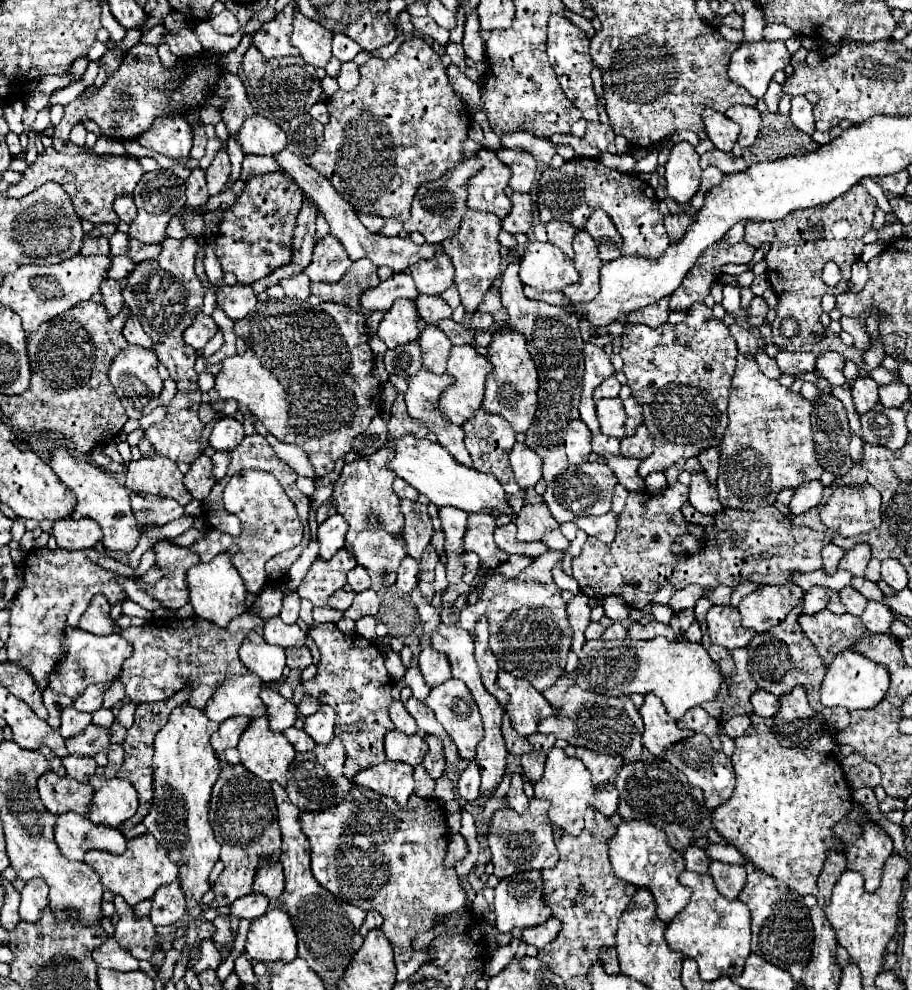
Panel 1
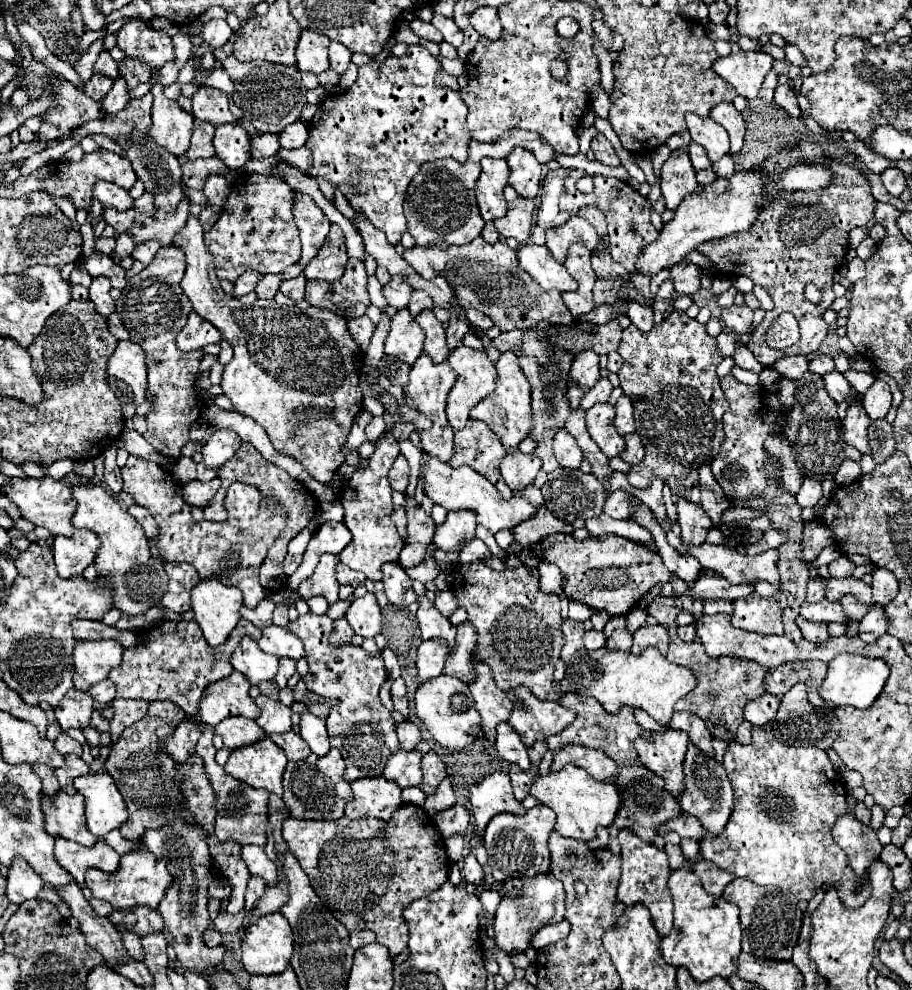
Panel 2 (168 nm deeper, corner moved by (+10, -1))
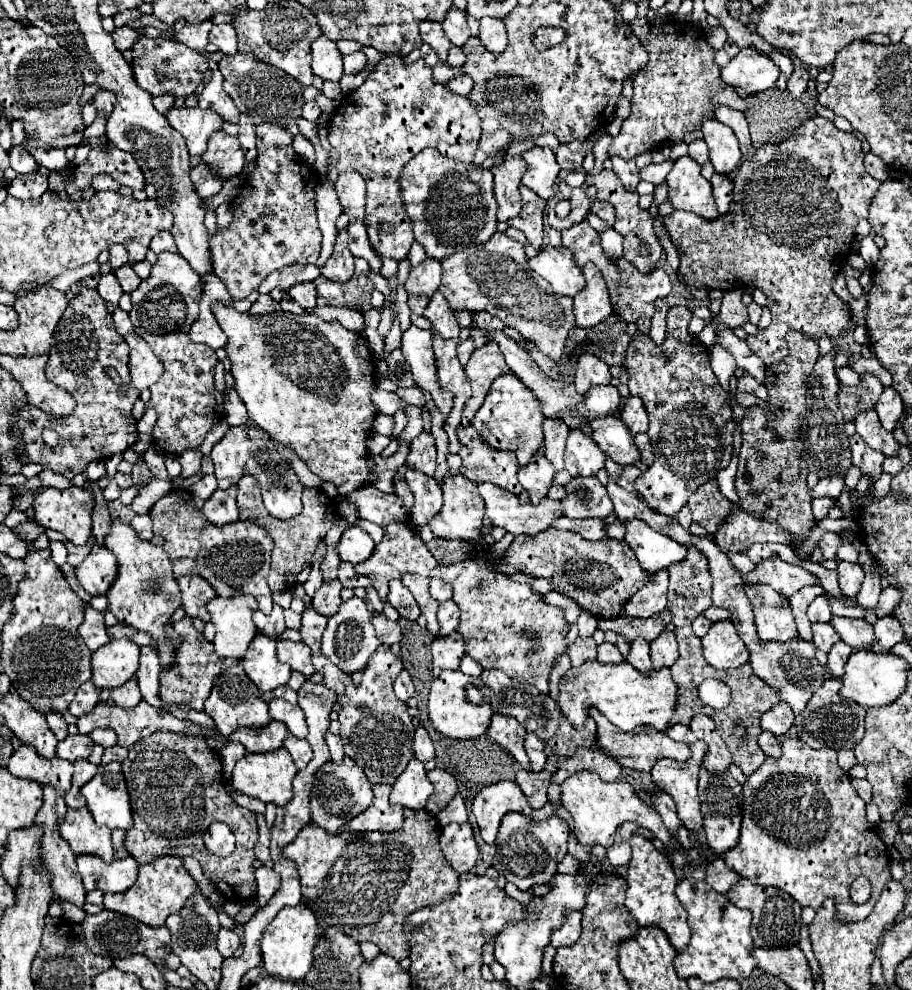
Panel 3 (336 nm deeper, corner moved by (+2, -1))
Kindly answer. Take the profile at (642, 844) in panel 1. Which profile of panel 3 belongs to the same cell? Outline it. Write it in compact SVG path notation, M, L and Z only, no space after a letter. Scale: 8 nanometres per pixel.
M633 835L629 839L629 843L633 847L633 857L629 861L629 871L627 871L629 889L627 889L625 907L631 911L631 915L637 919L639 925L661 927L677 951L685 949L685 945L689 943L691 931L687 929L687 911L683 909L683 905L679 903L679 899L675 895L677 877L673 873L669 859L661 851L657 851L649 839L645 839L641 835Z

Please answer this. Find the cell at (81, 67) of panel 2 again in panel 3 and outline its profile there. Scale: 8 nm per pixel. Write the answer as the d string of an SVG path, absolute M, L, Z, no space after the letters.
M119 27L119 29L115 29L115 31L111 33L111 37L113 37L117 49L121 49L121 51L131 49L133 43L139 39L139 35L137 35L133 29L129 29L129 27Z

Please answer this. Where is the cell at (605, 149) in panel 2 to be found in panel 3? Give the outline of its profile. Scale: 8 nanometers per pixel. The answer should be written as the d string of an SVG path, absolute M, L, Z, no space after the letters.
M613 155L613 157L611 157L611 163L613 163L613 171L619 175L619 179L621 179L623 185L625 185L625 189L635 191L635 187L637 187L637 183L639 183L639 169L637 169L635 161L633 161L633 159L627 161L627 159L623 159L623 157Z

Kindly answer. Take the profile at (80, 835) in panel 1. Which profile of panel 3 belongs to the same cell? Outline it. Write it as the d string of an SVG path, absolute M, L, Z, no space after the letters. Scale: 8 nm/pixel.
M79 855L75 861L87 891L101 889L109 893L123 893L137 879L139 863L133 857L113 859L111 863L105 863L97 855Z

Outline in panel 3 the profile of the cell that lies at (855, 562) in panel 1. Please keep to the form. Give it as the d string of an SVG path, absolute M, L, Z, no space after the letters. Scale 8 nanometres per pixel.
M839 561L837 567L839 573L839 587L843 595L857 595L861 589L861 581L863 581L863 567L859 563L847 563L847 561Z

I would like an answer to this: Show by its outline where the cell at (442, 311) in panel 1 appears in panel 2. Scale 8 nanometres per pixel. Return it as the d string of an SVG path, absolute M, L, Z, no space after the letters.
M413 291L413 293L411 293L411 301L409 301L407 309L411 311L411 315L419 315L423 309L433 309L433 303L431 303L431 299L429 299L429 295L427 295L427 293Z

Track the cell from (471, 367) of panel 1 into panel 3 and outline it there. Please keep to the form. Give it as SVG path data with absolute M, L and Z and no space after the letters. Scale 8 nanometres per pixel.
M487 343L481 349L475 349L465 373L469 377L473 395L467 399L465 407L463 407L463 417L461 417L461 427L469 427L473 415L479 411L491 383L495 377L499 377L501 373L509 373L509 367L505 363L503 353L499 351L497 343Z

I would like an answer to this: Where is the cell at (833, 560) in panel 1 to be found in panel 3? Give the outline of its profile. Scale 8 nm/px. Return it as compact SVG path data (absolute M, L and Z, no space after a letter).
M819 595L815 597L815 601L809 605L807 609L807 617L811 623L827 623L829 621L829 615L831 615L831 605L829 605L829 599L825 595Z

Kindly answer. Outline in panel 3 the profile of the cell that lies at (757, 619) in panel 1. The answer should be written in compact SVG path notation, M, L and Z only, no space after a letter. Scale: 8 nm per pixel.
M749 585L745 591L755 613L759 639L791 641L797 637L797 627L785 595L777 593L769 585Z

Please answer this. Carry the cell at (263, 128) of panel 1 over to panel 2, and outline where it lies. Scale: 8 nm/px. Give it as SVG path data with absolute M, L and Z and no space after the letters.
M221 125L213 137L215 155L229 169L241 169L249 161L251 137L239 125Z

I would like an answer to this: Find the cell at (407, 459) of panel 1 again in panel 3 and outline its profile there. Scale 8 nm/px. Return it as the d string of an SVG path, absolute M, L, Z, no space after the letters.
M477 483L479 495L485 501L487 517L491 525L499 525L513 535L533 535L549 529L551 521L563 515L559 501L543 499L539 505L527 503L521 505L517 495L493 485L493 483Z

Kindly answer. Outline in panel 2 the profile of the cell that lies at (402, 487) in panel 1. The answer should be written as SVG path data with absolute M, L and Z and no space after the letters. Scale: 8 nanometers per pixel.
M399 455L393 463L393 467L389 471L389 483L391 483L393 489L405 493L405 489L409 485L409 463L403 455Z

